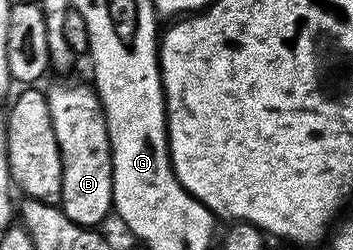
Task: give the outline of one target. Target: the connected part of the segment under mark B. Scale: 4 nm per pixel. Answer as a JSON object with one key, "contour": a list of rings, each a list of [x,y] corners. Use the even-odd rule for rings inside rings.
{"contour":[[[58,82],[45,91],[48,112],[52,116],[52,132],[56,132],[56,144],[62,161],[62,210],[81,226],[101,227],[106,217],[111,217],[112,156],[106,127],[106,113],[93,85],[82,82],[70,84]]]}

